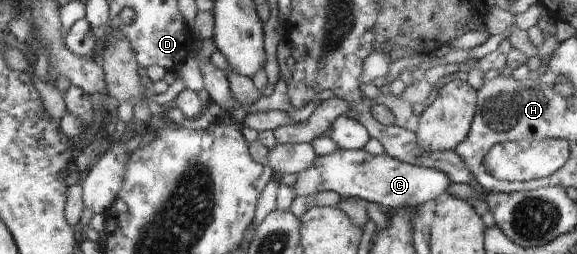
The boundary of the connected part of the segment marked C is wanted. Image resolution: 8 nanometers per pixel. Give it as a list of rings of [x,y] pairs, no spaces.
[[[338,149],[336,152],[316,157],[306,170],[299,172],[293,189],[295,196],[334,190],[342,198],[360,197],[369,203],[379,202],[382,206],[390,206],[392,210],[403,211],[445,196],[451,183],[446,173],[396,160],[386,152],[374,157],[364,149]]]

